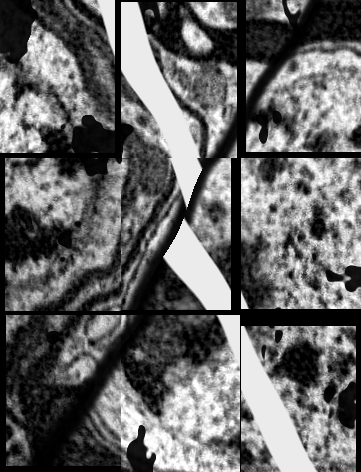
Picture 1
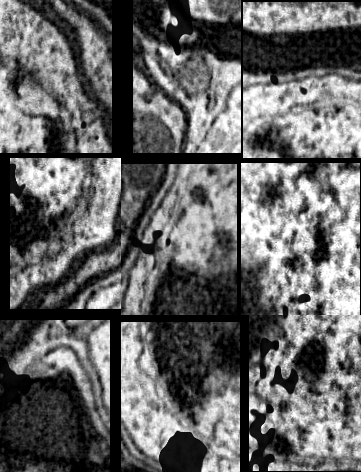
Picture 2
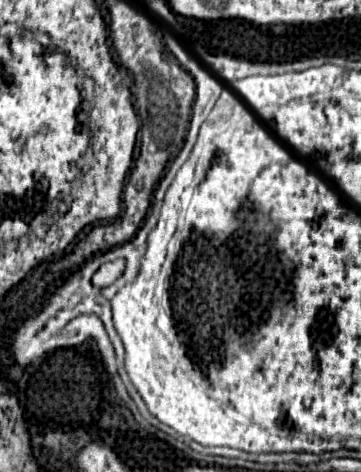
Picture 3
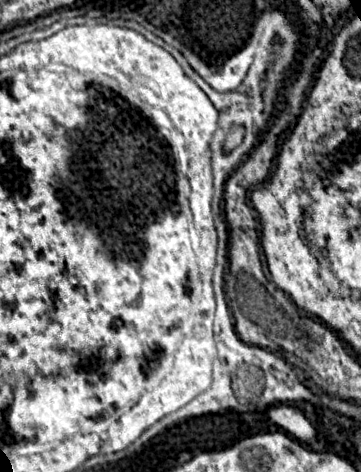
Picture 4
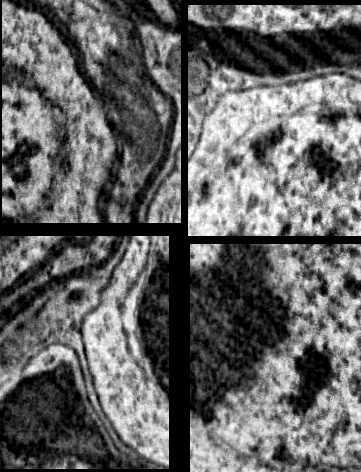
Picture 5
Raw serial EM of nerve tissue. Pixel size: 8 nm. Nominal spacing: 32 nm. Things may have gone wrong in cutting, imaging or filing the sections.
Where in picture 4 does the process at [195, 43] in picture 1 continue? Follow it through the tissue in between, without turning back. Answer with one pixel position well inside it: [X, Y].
[292, 422]

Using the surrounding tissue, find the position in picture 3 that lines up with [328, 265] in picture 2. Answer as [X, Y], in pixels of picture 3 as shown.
[353, 223]

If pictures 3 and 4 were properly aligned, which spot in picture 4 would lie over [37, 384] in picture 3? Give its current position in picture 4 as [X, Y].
[245, 9]

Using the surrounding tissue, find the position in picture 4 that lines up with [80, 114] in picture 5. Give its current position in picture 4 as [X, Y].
[320, 290]

